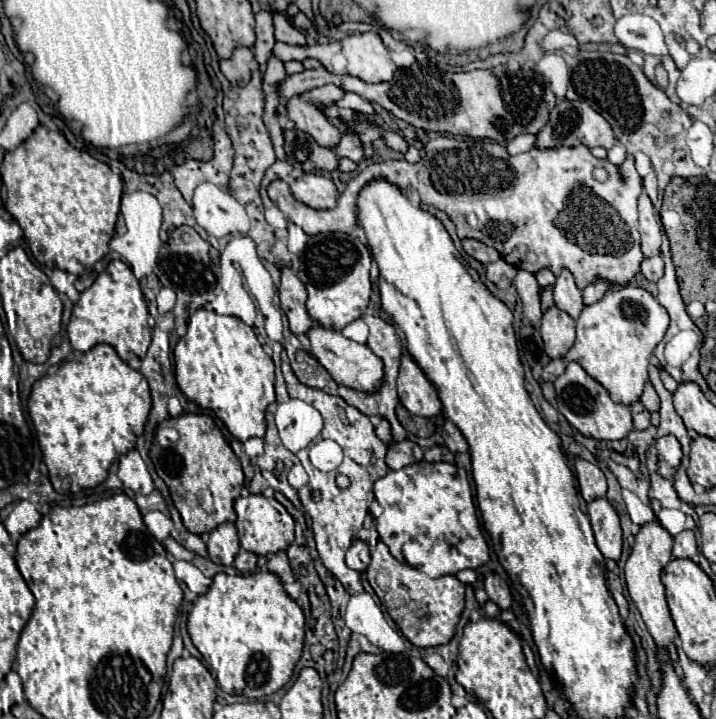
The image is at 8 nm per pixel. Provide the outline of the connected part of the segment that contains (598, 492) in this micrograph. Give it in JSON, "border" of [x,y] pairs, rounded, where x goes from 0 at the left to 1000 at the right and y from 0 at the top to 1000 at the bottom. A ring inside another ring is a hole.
{"border":[[[807,636],[802,650],[804,650],[807,675],[810,675],[810,688],[816,691],[818,700],[835,691],[846,691],[846,663],[830,644]]]}

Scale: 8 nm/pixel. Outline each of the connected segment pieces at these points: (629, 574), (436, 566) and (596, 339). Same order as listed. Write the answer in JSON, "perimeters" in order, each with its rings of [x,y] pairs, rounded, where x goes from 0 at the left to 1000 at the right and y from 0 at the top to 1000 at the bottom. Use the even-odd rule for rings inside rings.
{"perimeters":[[[[908,725],[908,727],[897,730],[891,736],[891,741],[885,744],[885,758],[883,758],[880,775],[877,775],[874,789],[872,789],[877,828],[885,836],[888,847],[891,847],[897,864],[899,864],[902,878],[913,889],[919,903],[933,903],[944,889],[941,864],[936,858],[936,847],[930,841],[930,828],[927,828],[927,814],[922,808],[925,791],[939,777],[939,758],[941,758],[939,744],[919,725]]],[[[584,641],[556,655],[542,655],[534,666],[522,672],[522,690],[534,705],[534,716],[525,722],[528,744],[542,758],[547,775],[553,775],[556,780],[567,777],[570,786],[587,791],[598,803],[637,800],[645,791],[668,791],[676,783],[682,783],[684,764],[665,719],[654,661],[645,650],[620,641]]],[[[880,396],[849,402],[838,419],[813,430],[804,446],[802,483],[791,491],[791,497],[768,502],[760,510],[754,530],[774,530],[788,519],[796,502],[804,502],[824,524],[830,524],[849,541],[858,558],[883,563],[897,549],[897,541],[905,530],[908,494],[925,474],[933,449],[936,444],[930,430],[902,402]]]]}

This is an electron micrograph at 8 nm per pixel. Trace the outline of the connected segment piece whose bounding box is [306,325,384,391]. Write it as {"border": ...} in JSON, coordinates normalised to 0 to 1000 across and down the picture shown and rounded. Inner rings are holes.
{"border":[[[447,452],[433,455],[427,469],[433,471],[436,494],[455,510],[455,516],[466,524],[469,533],[492,538],[492,541],[506,541],[506,544],[517,544],[517,541],[528,541],[531,538],[534,522],[536,522],[536,508],[511,480],[489,474],[475,460],[453,458]]]}

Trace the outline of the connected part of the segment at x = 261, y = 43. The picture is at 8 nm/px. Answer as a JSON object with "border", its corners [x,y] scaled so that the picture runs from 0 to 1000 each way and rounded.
{"border":[[[358,18],[358,60],[355,60],[355,79],[363,88],[363,93],[372,90],[374,79],[380,76],[383,65],[383,35],[380,35],[380,18]]]}

